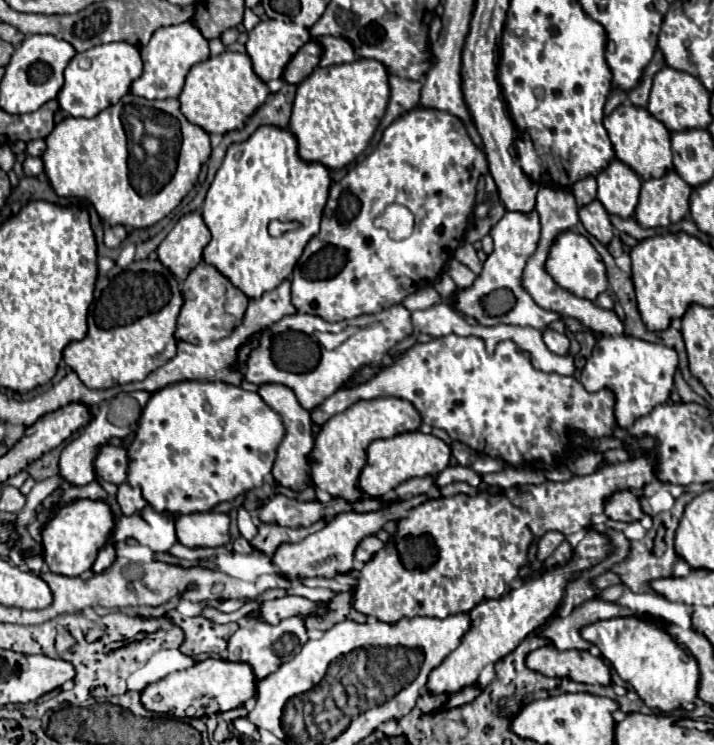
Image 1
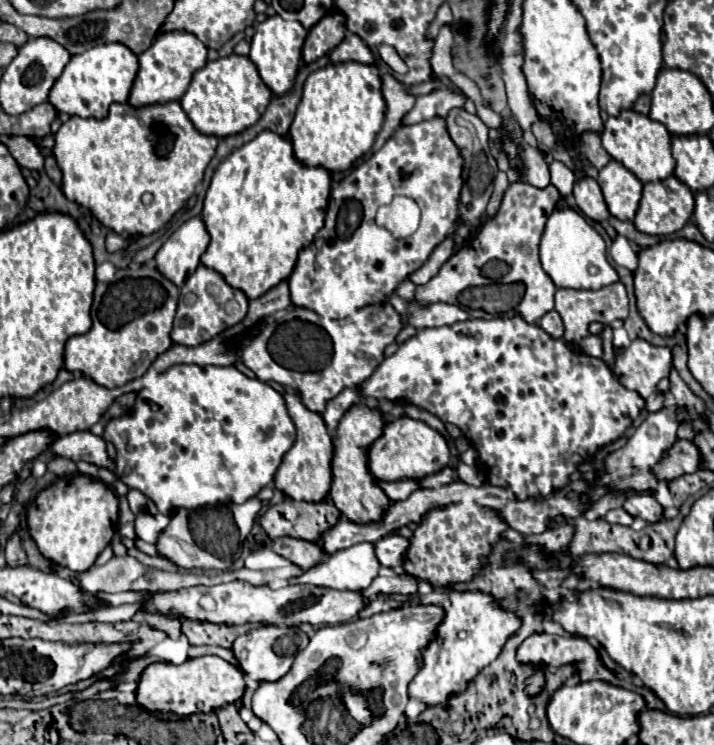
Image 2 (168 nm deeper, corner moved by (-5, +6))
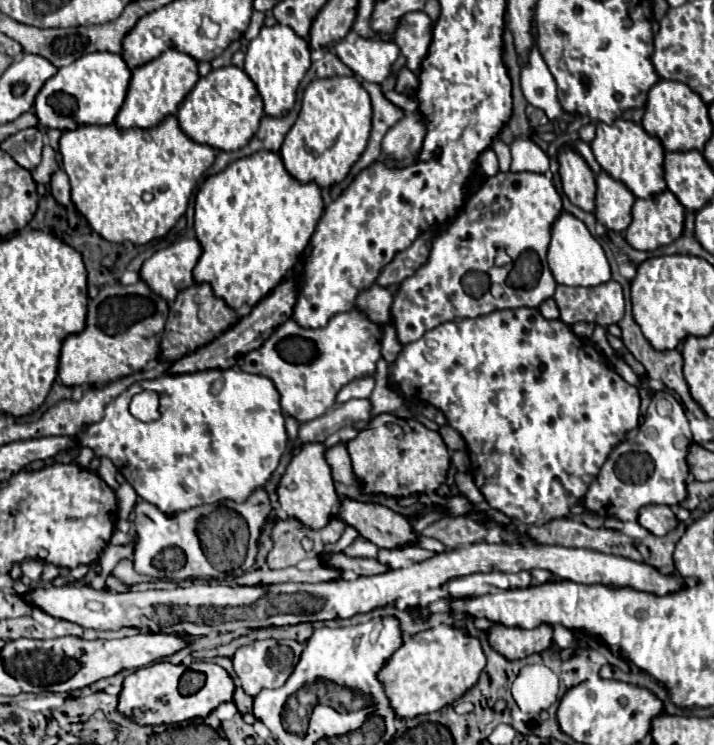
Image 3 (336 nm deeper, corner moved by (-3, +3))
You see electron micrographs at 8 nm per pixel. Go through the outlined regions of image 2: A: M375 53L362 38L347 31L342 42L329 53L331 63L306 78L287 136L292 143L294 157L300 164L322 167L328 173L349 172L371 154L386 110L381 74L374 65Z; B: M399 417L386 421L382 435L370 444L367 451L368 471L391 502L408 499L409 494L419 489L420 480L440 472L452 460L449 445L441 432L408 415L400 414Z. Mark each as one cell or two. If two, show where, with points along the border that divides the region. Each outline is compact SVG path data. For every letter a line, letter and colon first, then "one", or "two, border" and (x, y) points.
A: two, border (331, 63), (351, 60), (373, 65)
B: two, border (375, 479), (397, 481), (411, 478), (418, 481)

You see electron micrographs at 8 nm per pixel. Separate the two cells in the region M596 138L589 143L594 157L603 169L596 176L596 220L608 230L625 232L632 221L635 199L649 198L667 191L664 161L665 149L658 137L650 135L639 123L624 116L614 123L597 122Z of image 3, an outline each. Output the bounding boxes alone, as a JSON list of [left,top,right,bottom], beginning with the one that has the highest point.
[[589,116,667,198],[596,170,637,232]]

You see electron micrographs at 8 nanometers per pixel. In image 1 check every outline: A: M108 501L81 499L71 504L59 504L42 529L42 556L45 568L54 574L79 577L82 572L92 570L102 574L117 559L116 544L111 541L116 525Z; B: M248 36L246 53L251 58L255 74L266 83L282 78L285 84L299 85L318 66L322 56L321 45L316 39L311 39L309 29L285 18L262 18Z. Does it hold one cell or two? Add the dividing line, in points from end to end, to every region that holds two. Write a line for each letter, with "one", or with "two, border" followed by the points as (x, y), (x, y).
A: two, border (110, 541), (107, 541), (98, 550), (90, 568)
B: two, border (312, 39), (308, 40), (288, 60), (283, 68), (282, 77)

